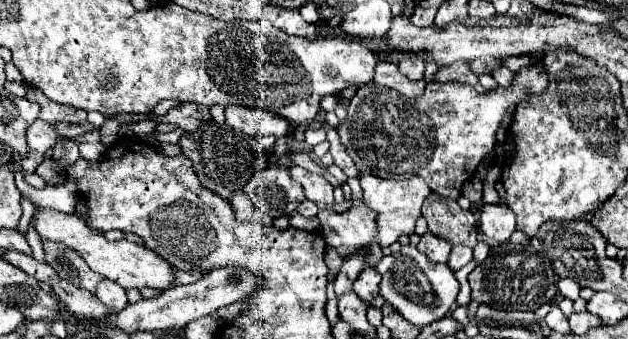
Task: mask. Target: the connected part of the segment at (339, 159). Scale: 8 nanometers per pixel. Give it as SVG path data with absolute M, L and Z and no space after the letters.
M324 123L324 129L326 129L326 133L328 133L330 153L332 153L332 157L334 157L334 165L336 165L336 167L340 167L348 177L358 175L358 173L356 173L356 167L354 167L354 163L352 163L352 159L348 157L348 153L346 153L346 149L344 149L344 145L340 143L340 137L338 137L336 129L334 129L334 127L330 127L328 123Z

